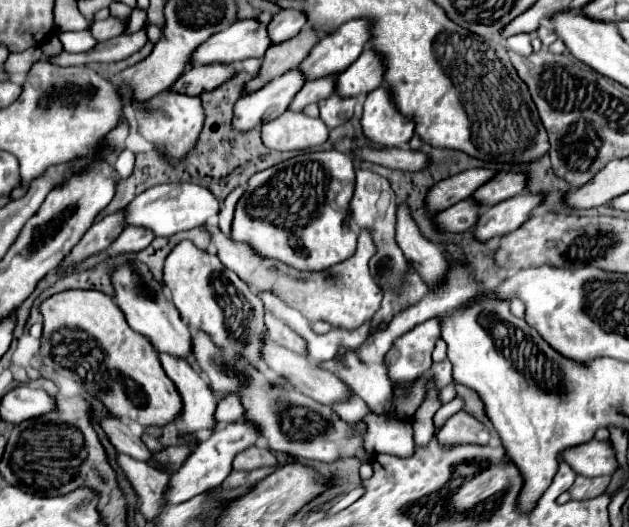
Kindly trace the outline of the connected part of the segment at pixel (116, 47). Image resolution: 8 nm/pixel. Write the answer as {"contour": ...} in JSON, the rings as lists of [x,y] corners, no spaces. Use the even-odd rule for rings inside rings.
{"contour":[[[140,29],[138,33],[132,33],[132,35],[118,35],[114,39],[108,39],[108,41],[102,41],[98,43],[96,47],[92,47],[90,51],[86,53],[78,53],[78,55],[72,55],[72,53],[58,53],[54,57],[48,57],[50,63],[54,65],[88,65],[88,63],[94,63],[94,61],[120,61],[120,59],[126,59],[130,57],[132,53],[140,51],[144,47],[144,43],[148,41],[146,37],[146,31]]]}

